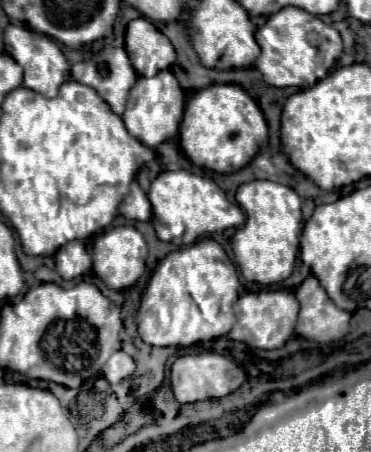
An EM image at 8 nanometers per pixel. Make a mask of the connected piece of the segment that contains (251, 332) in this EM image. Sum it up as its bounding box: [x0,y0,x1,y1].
[229,290,299,350]

